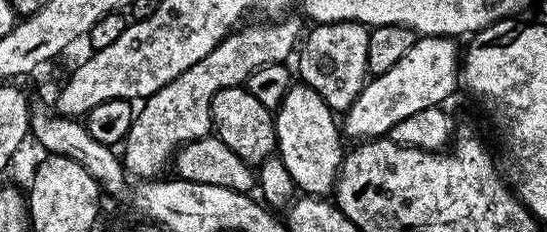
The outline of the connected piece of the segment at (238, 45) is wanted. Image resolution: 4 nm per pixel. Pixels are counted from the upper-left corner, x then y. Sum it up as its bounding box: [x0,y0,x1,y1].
[122,17,302,180]

